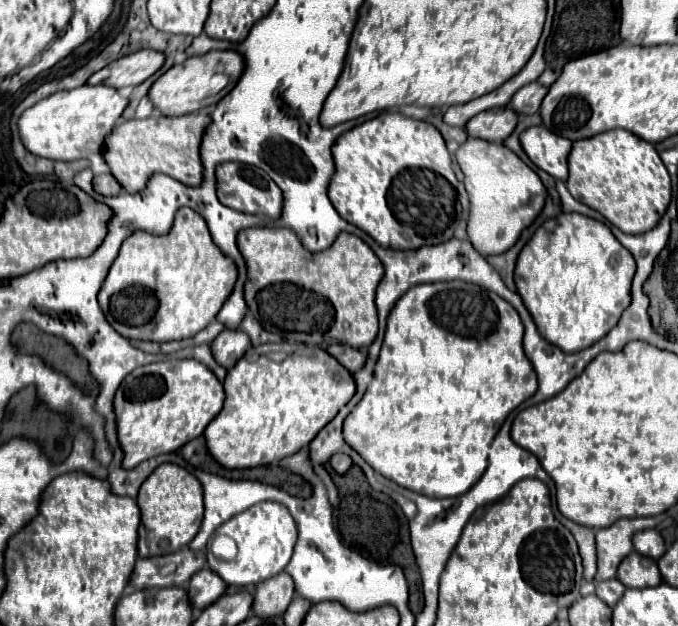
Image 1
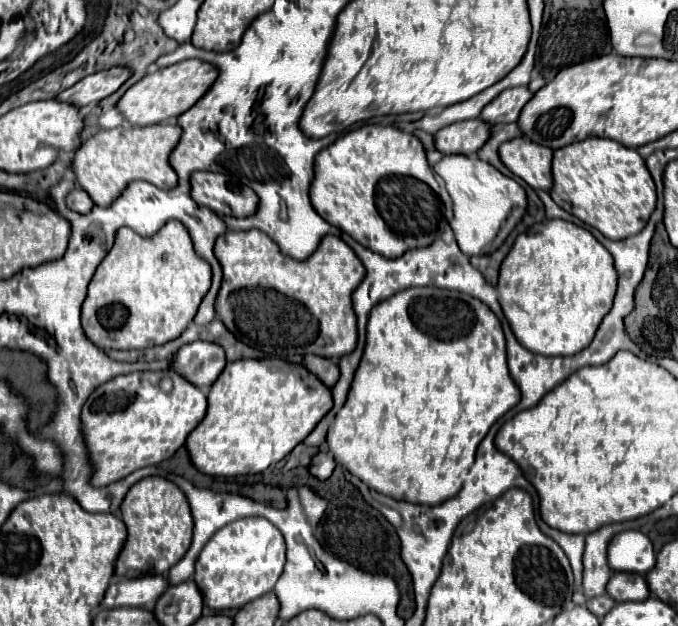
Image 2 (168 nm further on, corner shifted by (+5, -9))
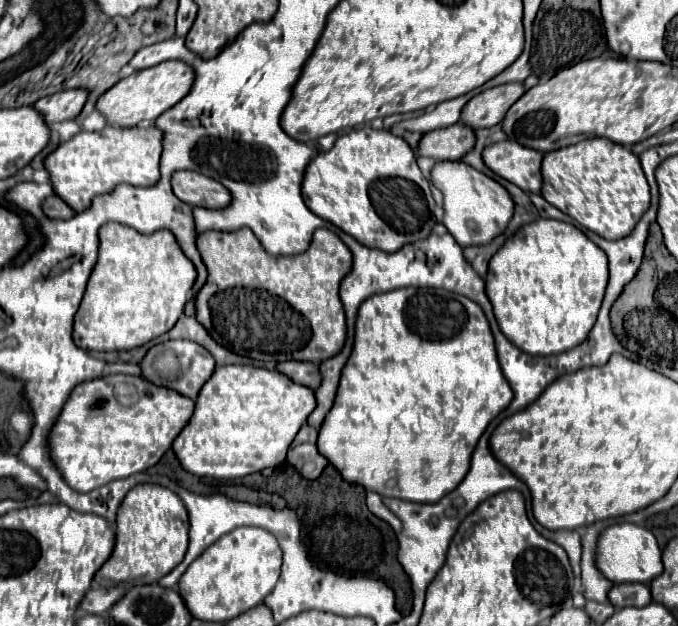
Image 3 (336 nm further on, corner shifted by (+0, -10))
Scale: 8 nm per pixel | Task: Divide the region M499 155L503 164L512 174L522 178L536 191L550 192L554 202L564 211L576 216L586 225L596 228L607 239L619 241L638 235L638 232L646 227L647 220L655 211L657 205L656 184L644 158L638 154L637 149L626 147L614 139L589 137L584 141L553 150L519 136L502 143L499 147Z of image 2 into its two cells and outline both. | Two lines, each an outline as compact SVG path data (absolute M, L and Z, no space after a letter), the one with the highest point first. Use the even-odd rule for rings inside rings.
M519 136L502 143L499 155L512 174L522 178L536 191L550 192L553 186L553 149Z
M589 137L554 150L550 195L564 211L619 241L638 235L656 207L656 184L637 149L610 138Z

